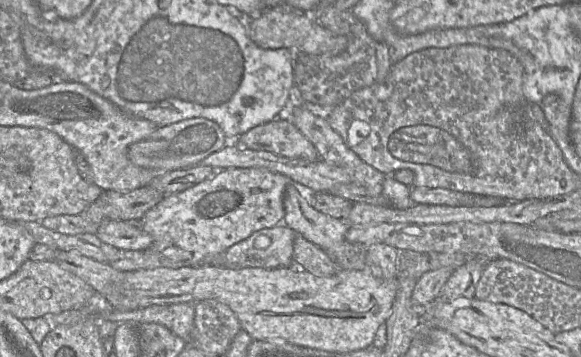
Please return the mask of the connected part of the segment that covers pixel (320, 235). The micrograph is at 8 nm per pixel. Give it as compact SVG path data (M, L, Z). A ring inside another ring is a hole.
M295 183L289 184L285 190L283 204L285 215L282 224L323 250L336 265L339 265L339 268L360 270L367 267L365 246L352 244L345 238L350 227L349 223L328 216L312 207L308 202L308 194L304 187L298 187Z

